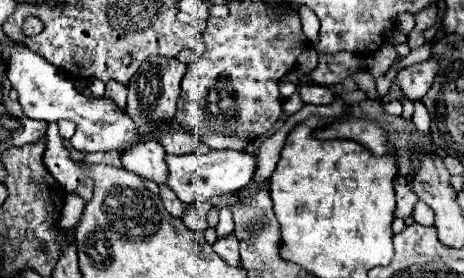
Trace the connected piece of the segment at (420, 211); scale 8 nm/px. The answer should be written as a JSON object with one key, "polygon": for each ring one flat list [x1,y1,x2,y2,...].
{"polygon":[[418,200,414,210,412,210,412,220,422,224,422,226,432,226,434,224,434,212,430,212,430,208,426,208,426,204,422,204,422,200]]}

